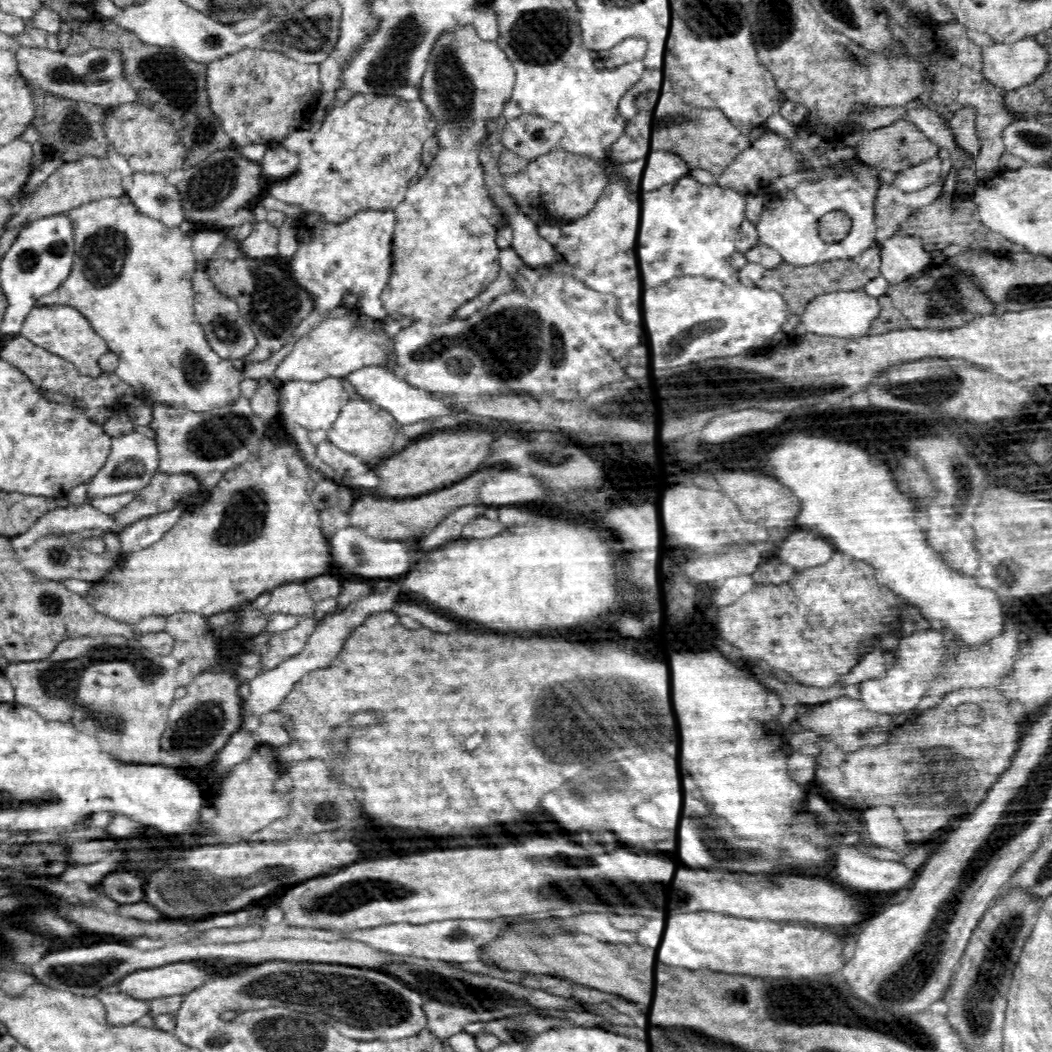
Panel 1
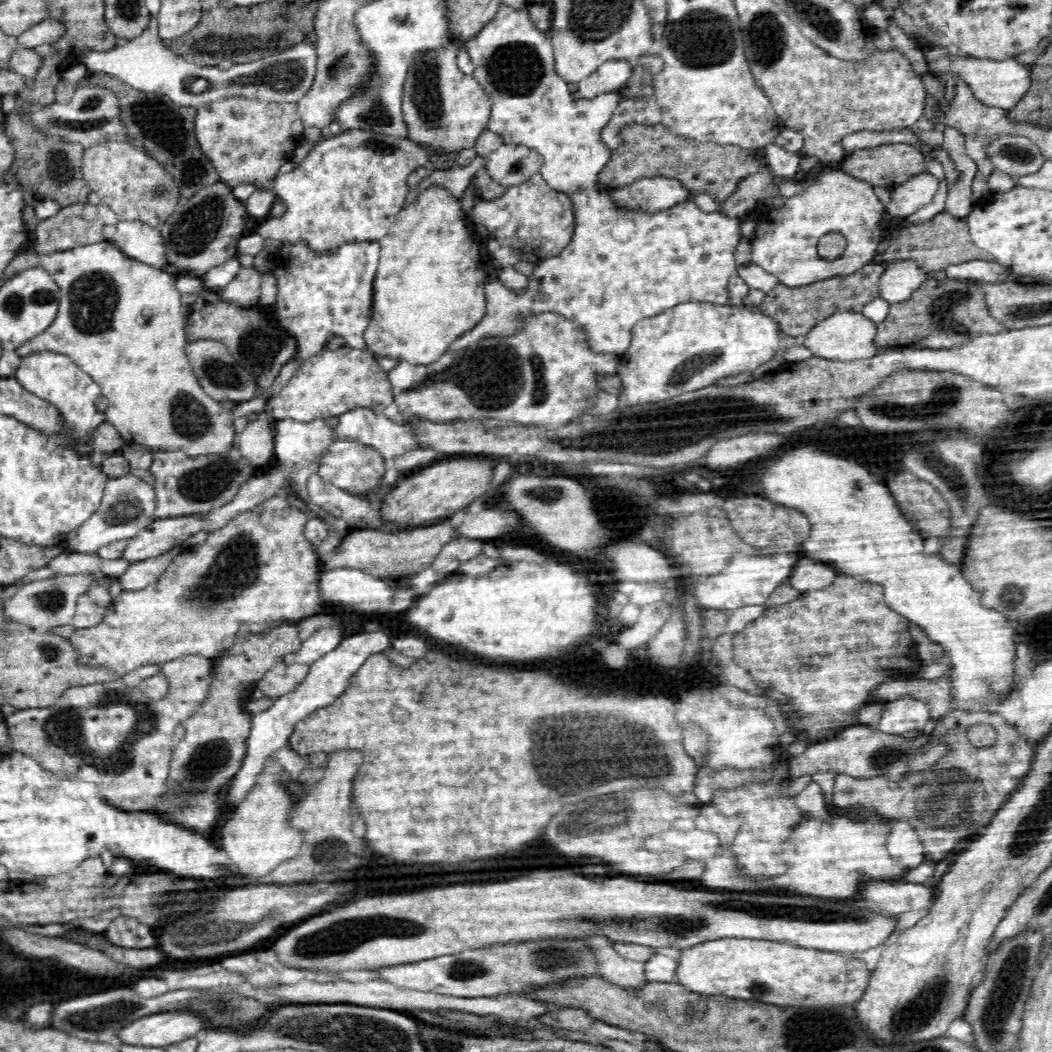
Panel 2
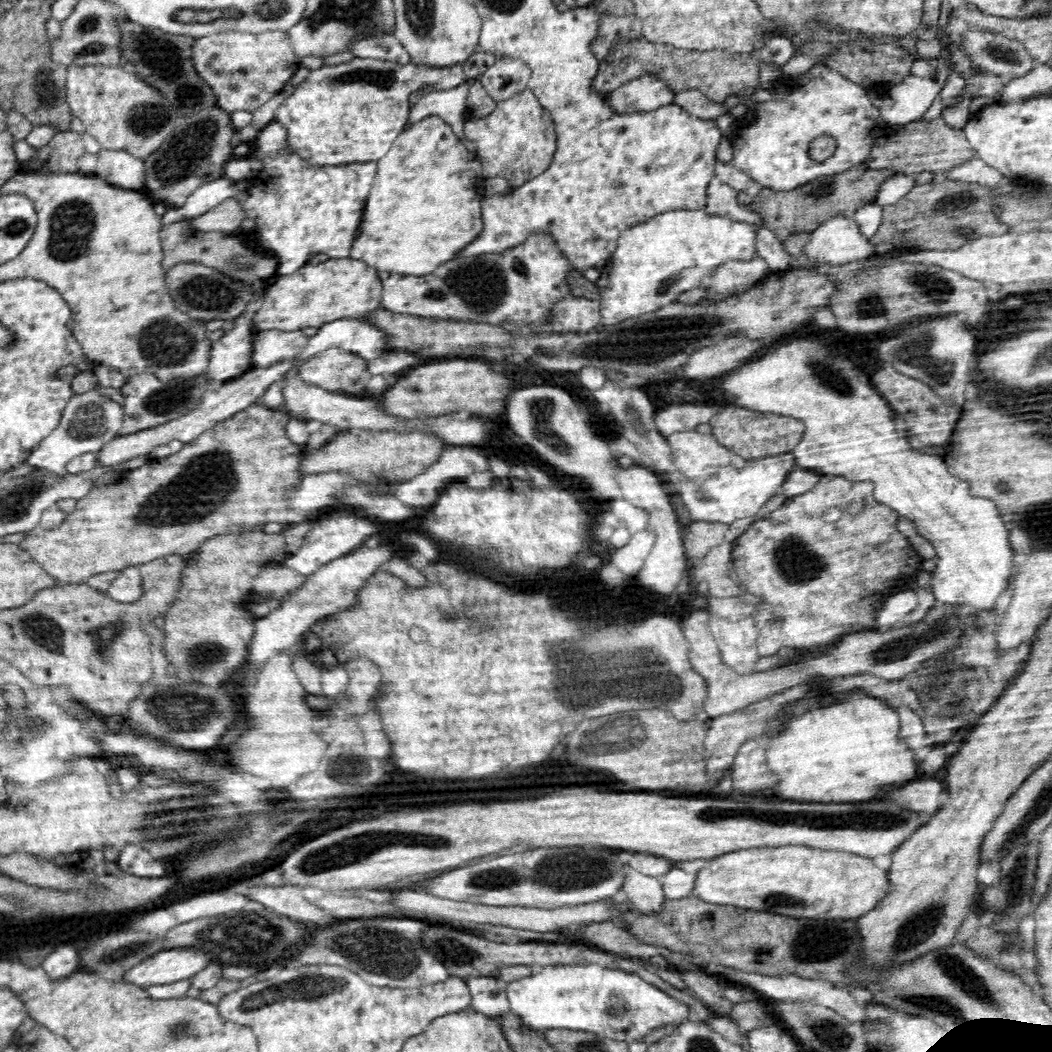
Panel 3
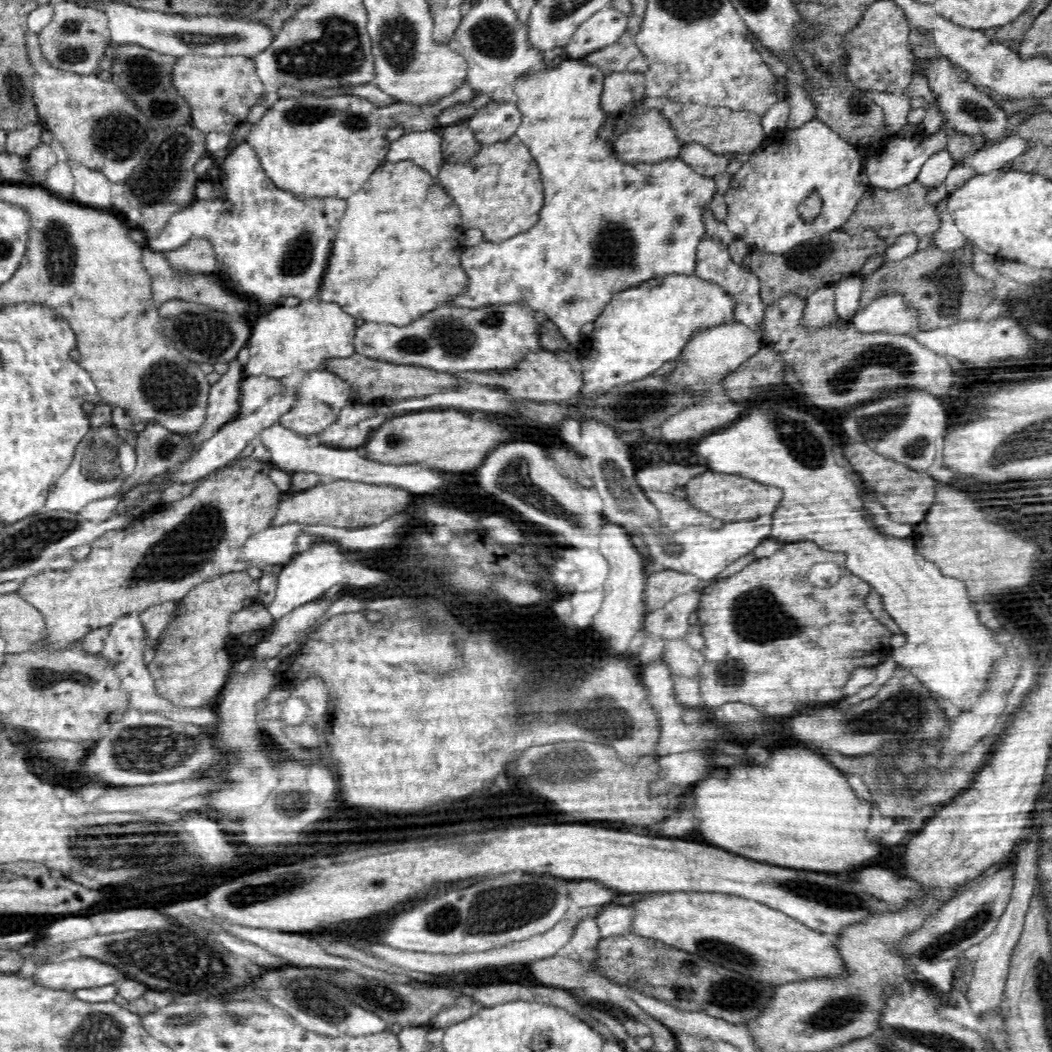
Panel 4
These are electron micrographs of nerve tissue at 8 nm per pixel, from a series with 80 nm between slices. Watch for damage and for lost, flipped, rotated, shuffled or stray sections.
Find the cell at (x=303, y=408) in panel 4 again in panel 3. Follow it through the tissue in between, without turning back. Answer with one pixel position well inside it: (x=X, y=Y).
(x=334, y=370)

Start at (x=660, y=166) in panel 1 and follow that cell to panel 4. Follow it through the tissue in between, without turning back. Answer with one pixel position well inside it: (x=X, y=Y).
(x=650, y=137)

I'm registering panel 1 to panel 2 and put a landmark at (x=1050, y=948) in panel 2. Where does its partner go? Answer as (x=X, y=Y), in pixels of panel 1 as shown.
(x=1038, y=928)

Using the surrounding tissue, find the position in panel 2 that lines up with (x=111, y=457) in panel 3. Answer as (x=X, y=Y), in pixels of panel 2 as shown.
(x=147, y=543)

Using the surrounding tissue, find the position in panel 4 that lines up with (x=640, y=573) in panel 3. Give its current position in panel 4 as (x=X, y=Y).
(x=601, y=614)

